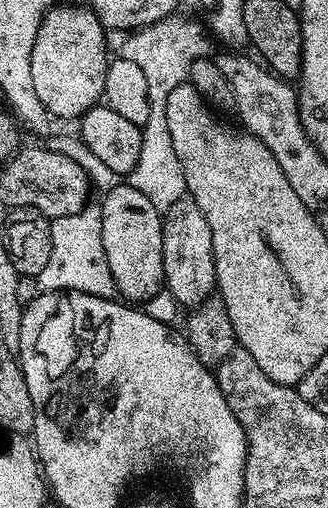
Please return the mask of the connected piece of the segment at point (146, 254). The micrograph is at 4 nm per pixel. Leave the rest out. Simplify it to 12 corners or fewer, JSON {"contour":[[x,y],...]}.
{"contour":[[139,188],[99,202],[116,293],[144,304],[165,281],[162,211]]}

